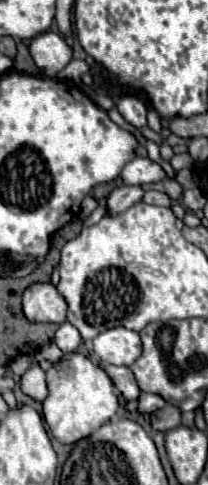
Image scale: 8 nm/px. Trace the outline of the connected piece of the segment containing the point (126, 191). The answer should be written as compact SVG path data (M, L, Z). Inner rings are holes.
M120 186L112 190L112 194L108 196L108 210L112 214L120 214L130 206L134 206L136 202L140 202L142 196L144 196L142 186Z

